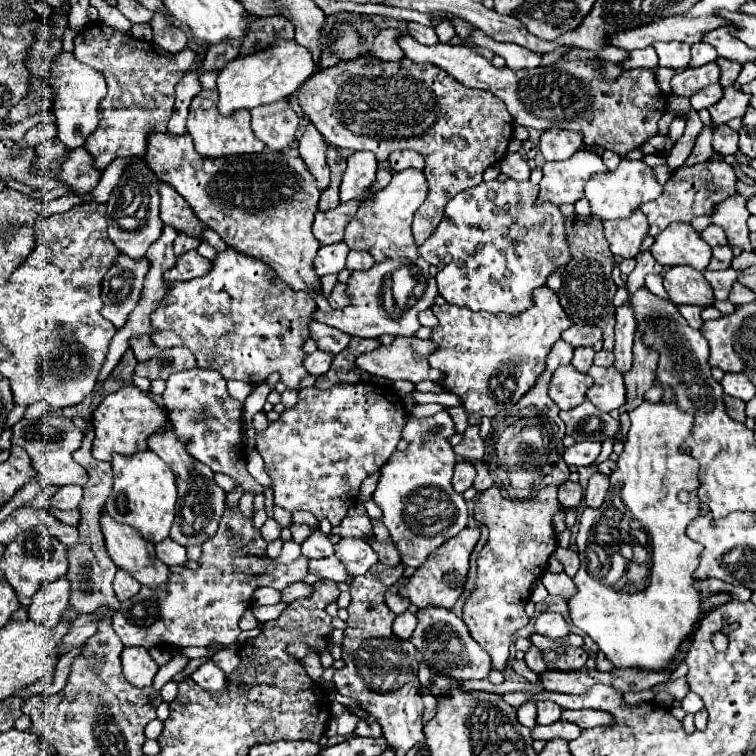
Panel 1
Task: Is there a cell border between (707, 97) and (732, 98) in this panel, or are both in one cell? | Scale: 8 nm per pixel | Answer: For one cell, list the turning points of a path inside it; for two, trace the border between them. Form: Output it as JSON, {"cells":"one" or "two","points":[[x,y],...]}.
{"cells":"two","points":[[708,109],[711,106],[713,106],[713,104],[717,104],[717,102],[722,98],[723,87]]}

